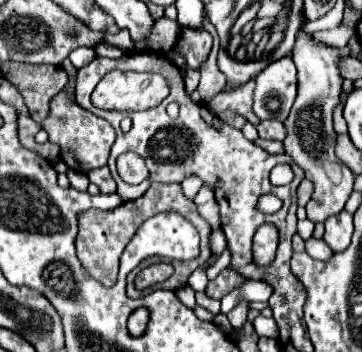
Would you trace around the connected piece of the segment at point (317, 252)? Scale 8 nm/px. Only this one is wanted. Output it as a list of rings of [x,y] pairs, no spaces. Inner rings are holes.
[[[310,238],[306,242],[306,252],[312,256],[312,258],[318,258],[318,260],[328,260],[334,252],[332,248],[324,242],[324,240],[316,240],[316,238]]]

